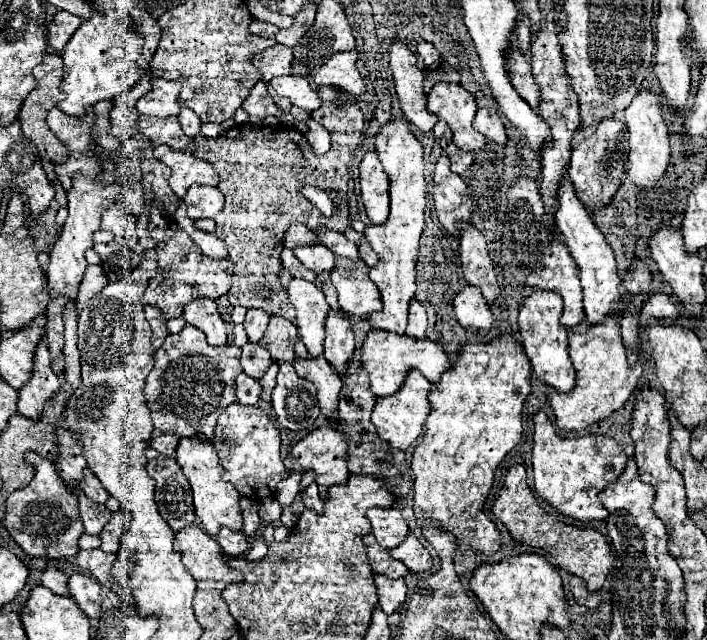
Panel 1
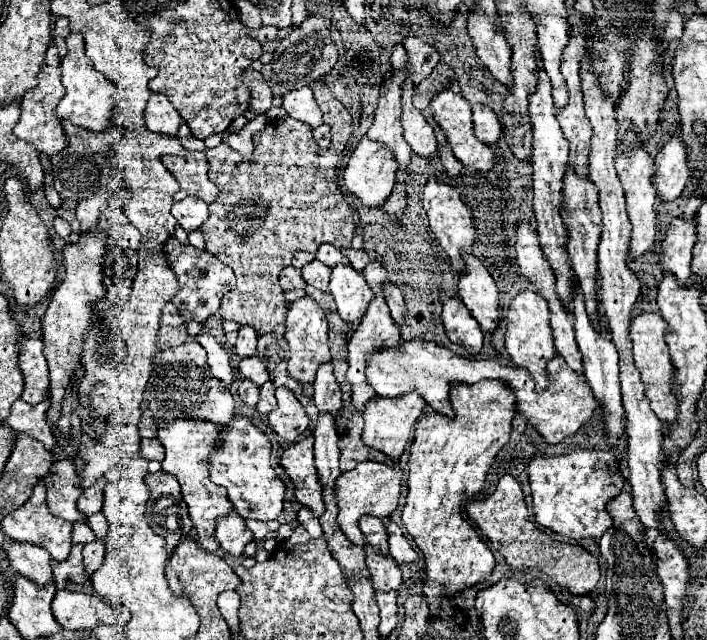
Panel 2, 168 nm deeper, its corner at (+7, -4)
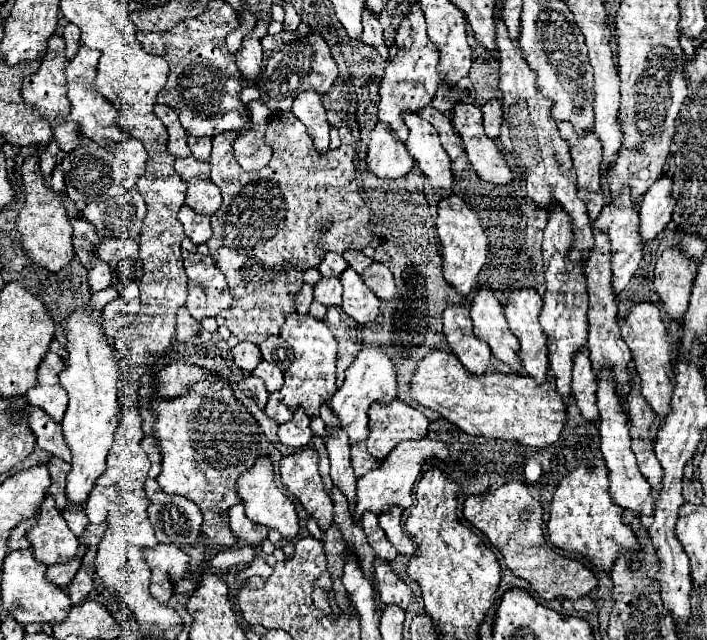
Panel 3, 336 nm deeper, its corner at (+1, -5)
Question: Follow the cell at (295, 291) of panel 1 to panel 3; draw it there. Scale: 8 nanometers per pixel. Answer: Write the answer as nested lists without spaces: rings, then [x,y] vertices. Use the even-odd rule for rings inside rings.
[[[291,313],[281,327],[281,337],[291,345],[295,357],[291,367],[285,371],[285,383],[281,387],[281,401],[295,409],[301,405],[309,415],[319,415],[321,401],[333,397],[337,391],[335,387],[335,355],[337,355],[337,341],[323,319],[315,319],[309,313],[299,315]]]

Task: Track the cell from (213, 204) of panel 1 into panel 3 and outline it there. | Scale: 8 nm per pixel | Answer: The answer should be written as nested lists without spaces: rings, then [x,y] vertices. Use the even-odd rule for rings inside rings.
[[[187,205],[179,209],[177,213],[179,221],[183,223],[183,229],[185,229],[185,235],[195,243],[207,243],[207,239],[211,237],[211,221],[209,221],[209,215],[203,215],[203,213],[197,213],[193,209],[189,209]]]

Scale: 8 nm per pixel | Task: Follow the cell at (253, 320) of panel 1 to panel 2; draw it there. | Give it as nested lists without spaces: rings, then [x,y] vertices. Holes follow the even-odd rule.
[[[241,326],[239,328],[239,338],[235,342],[235,354],[239,358],[247,358],[247,356],[257,354],[257,334],[251,326]]]

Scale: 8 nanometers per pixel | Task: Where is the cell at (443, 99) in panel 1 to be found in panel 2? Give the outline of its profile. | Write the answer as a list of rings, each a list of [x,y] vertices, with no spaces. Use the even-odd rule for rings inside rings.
[[[445,90],[441,94],[437,94],[431,102],[431,114],[435,118],[435,122],[443,128],[451,148],[453,148],[453,154],[459,162],[463,162],[465,166],[477,170],[477,172],[489,172],[493,166],[495,166],[495,156],[491,152],[491,148],[487,144],[483,144],[481,140],[475,138],[473,134],[473,120],[471,120],[471,104],[461,96],[461,94],[455,94],[451,90]]]

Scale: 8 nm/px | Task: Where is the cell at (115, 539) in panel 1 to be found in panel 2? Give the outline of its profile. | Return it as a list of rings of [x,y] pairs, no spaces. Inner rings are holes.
[[[95,540],[83,548],[83,564],[85,564],[87,574],[91,574],[95,568],[99,568],[99,564],[103,562],[103,556],[105,556],[103,540]]]

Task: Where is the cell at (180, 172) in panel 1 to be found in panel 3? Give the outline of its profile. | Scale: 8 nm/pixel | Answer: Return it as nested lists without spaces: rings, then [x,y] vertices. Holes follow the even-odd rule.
[[[193,155],[185,159],[175,159],[175,171],[187,183],[187,199],[185,205],[195,209],[197,213],[211,215],[221,207],[221,191],[209,179],[209,163],[199,161]]]

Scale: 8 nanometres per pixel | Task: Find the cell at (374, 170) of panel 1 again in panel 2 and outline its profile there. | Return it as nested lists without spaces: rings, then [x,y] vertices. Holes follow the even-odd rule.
[[[363,136],[345,168],[345,186],[365,204],[381,206],[395,186],[397,164],[389,148]]]

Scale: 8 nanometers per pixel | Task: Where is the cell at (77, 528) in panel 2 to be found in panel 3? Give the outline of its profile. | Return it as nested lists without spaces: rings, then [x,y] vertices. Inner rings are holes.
[[[79,511],[79,513],[63,513],[63,517],[65,517],[69,529],[71,529],[77,537],[83,537],[83,533],[85,533],[85,529],[87,529],[87,525],[89,525],[87,517],[85,517],[81,511]]]

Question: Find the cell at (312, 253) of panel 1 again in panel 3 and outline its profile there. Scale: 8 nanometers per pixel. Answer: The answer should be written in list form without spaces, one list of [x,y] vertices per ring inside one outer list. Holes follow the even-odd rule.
[[[321,277],[313,287],[315,299],[323,305],[341,305],[341,281],[339,277]]]

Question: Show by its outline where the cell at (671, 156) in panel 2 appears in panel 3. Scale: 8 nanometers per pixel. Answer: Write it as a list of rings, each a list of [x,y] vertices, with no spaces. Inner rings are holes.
[[[665,173],[661,175],[649,191],[639,201],[639,215],[641,215],[641,239],[643,243],[657,237],[657,233],[663,231],[663,227],[671,221],[675,201],[671,197],[673,187],[673,175]]]

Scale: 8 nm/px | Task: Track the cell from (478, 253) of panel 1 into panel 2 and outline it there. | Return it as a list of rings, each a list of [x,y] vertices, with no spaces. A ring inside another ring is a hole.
[[[473,254],[463,256],[467,270],[459,280],[459,298],[477,320],[485,334],[493,334],[499,326],[499,290],[487,268]]]

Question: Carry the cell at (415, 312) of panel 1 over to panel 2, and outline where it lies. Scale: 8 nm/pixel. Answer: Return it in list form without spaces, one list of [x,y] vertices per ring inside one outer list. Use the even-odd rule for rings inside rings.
[[[387,282],[387,284],[383,284],[383,296],[385,296],[385,300],[387,300],[391,318],[393,318],[397,324],[401,324],[403,318],[405,318],[405,300],[403,300],[401,290],[399,290],[395,284]]]

